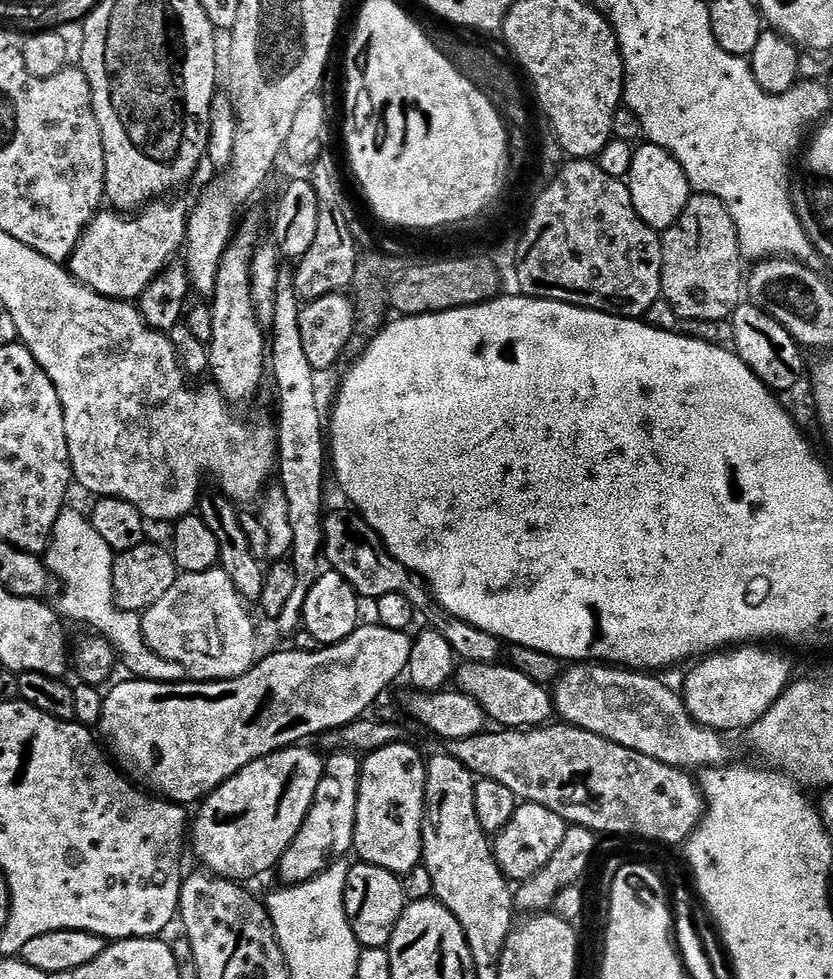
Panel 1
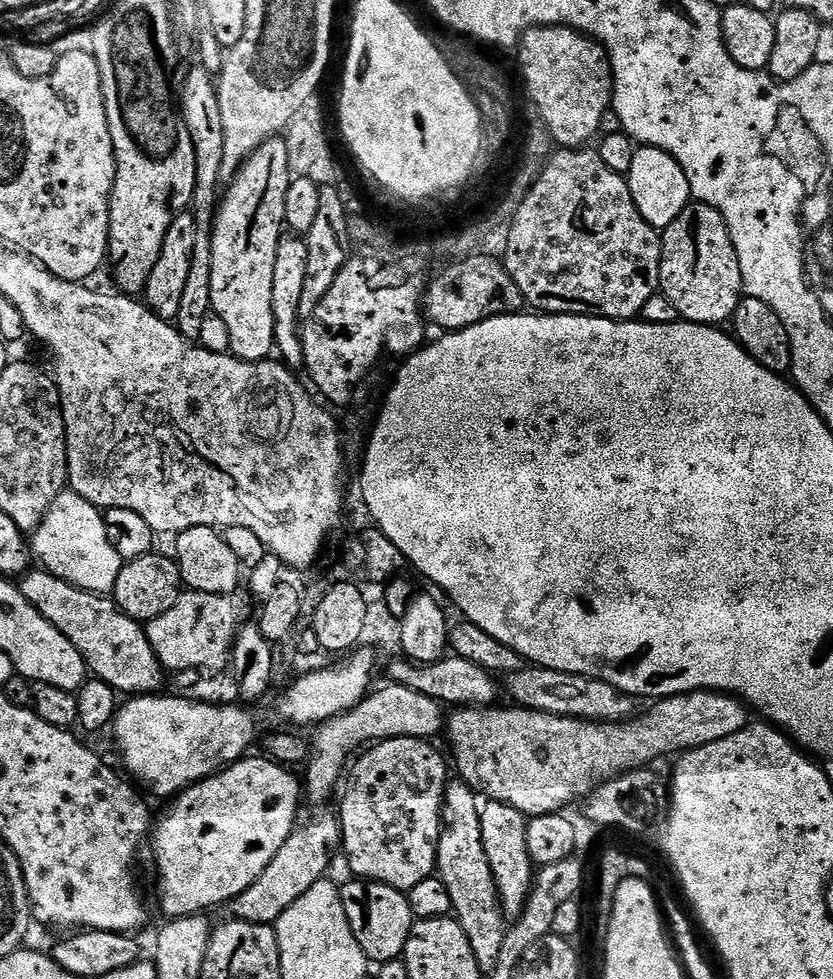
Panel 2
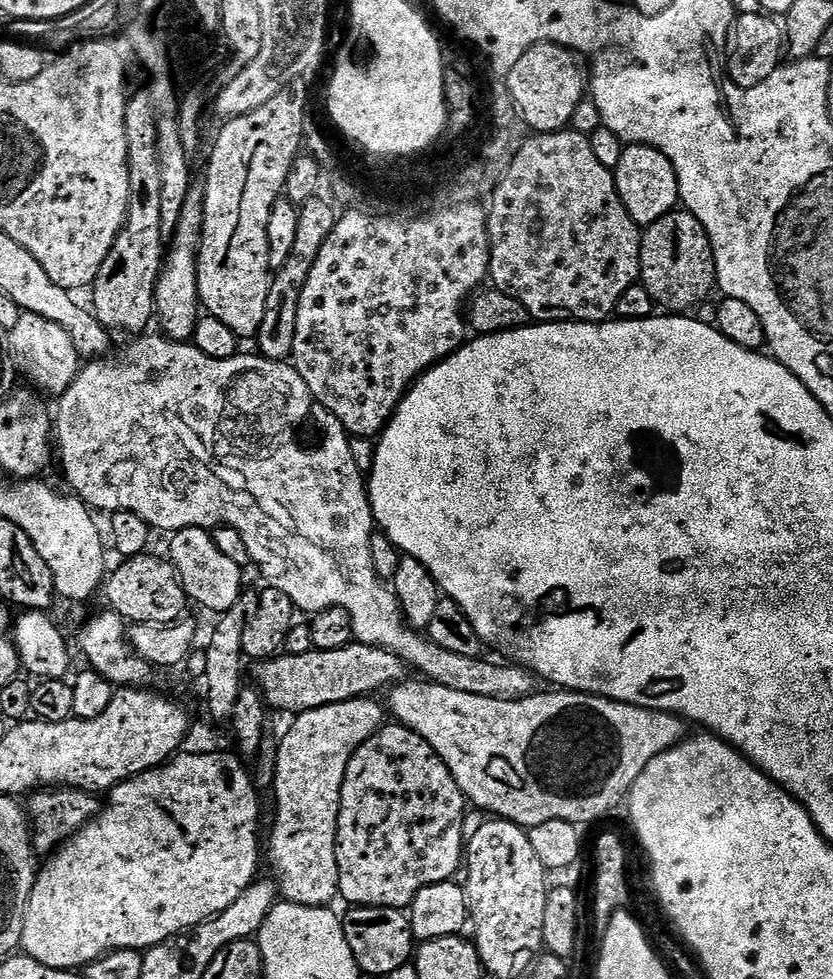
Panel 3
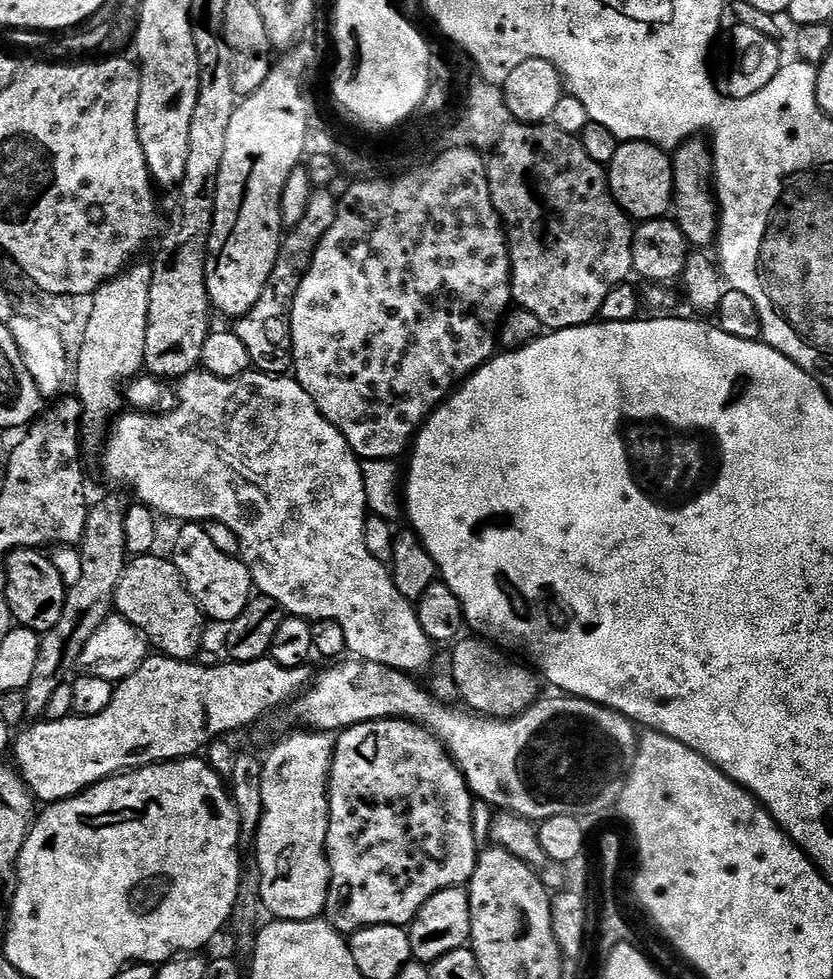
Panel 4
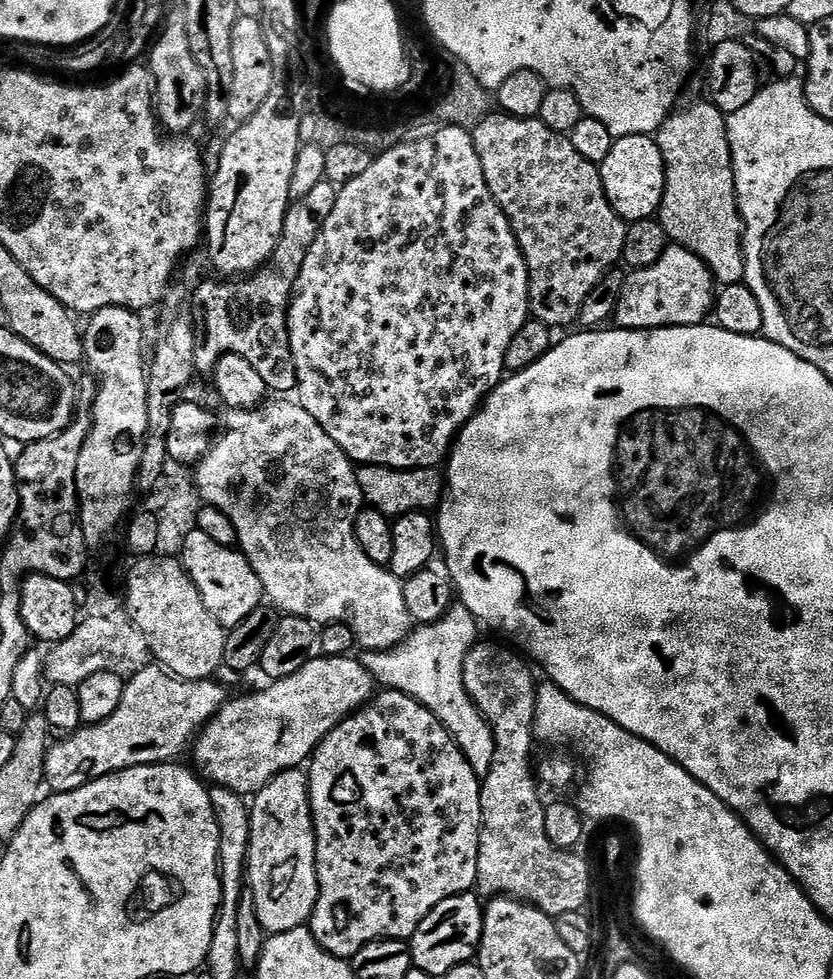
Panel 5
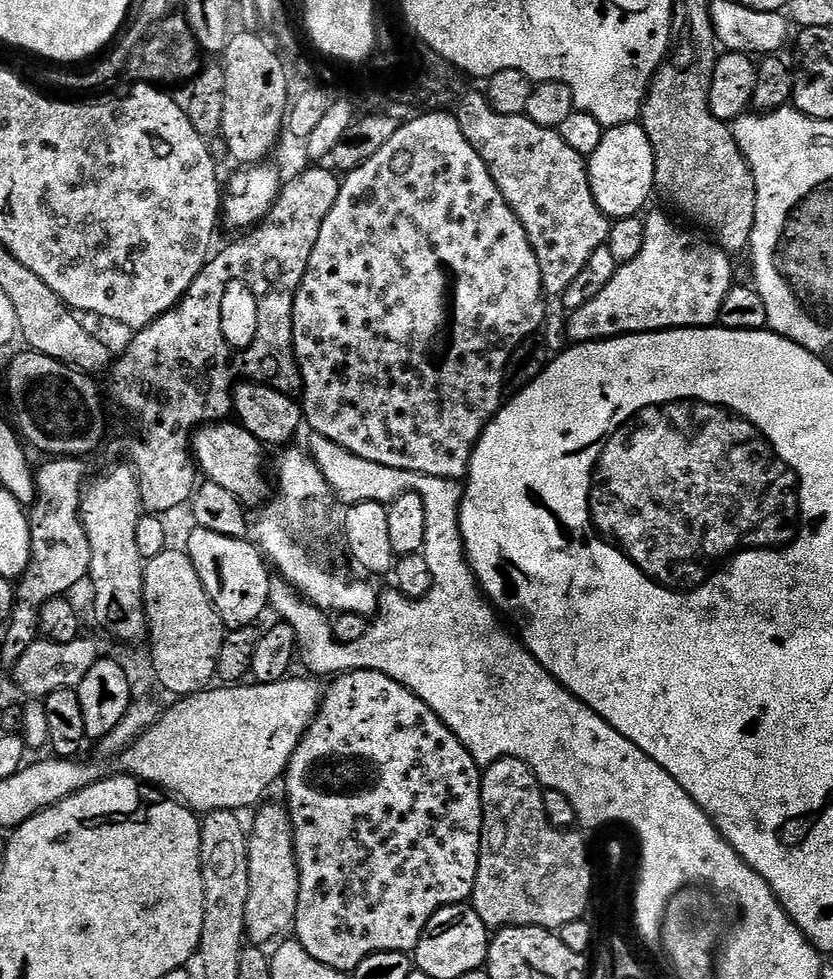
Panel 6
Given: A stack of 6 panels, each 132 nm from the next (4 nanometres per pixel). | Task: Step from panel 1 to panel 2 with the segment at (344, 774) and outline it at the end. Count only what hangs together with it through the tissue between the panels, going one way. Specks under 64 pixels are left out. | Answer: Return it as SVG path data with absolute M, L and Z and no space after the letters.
M328 810L317 811L320 813L305 828L297 827L292 836L286 838L282 850L278 850L278 854L270 858L270 866L266 866L260 877L245 892L231 901L231 915L235 919L275 925L278 917L286 914L286 910L290 910L290 906L294 906L294 902L298 902L298 898L302 898L302 894L306 894L310 886L325 879L327 872L324 871L331 866L332 855L335 852L337 855L342 841L339 815L335 811L324 811Z

